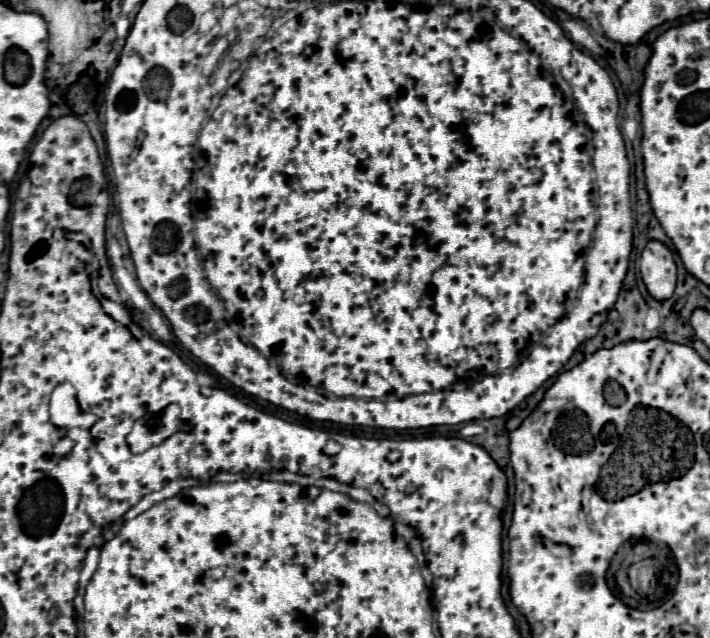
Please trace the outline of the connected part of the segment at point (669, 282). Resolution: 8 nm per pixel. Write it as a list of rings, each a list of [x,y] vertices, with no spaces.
[[[649,241],[641,255],[641,277],[655,301],[665,301],[675,291],[677,269],[673,253],[659,241]]]

